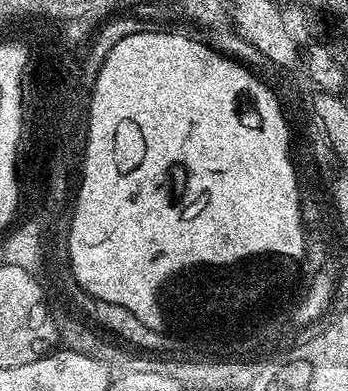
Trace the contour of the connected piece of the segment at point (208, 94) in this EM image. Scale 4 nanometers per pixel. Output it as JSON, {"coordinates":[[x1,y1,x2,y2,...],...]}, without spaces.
{"coordinates":[[143,28,139,35,131,35,121,40,119,44,105,54,103,67,98,67,94,79,94,86,91,89,92,106,92,137,89,139,89,165,80,181,78,193,74,197,73,209,70,212,70,226,67,230,68,260,71,262,72,274,76,277,76,282,92,295,100,295,103,298,111,298,111,302,123,302,125,306,131,306,147,326,159,326,159,310,155,310,155,286,171,274,171,270,179,266,187,266,187,262,220,262,226,258,239,258,239,254,251,254,251,250,288,250,291,254,299,254,299,218,295,218,295,178,291,178,291,166,287,166,288,140,285,129,282,127,282,119,279,118,278,93,271,91,258,73,252,72,241,61,236,61,224,53,219,53,212,48,206,41,198,42,195,38,186,38,183,34,166,34,163,30,149,30]]}

